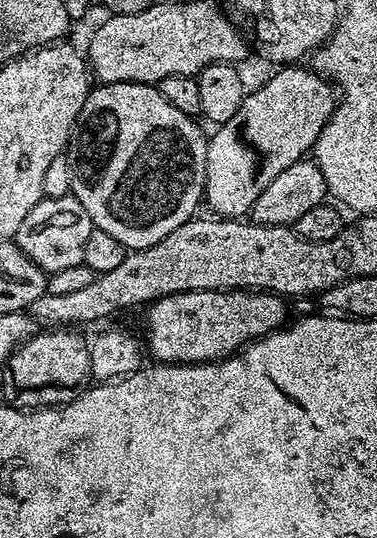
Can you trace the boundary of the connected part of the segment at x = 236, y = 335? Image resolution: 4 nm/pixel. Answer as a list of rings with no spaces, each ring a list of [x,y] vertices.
[[[191,290],[157,298],[147,307],[146,346],[157,363],[218,362],[249,342],[279,330],[284,322],[285,299],[258,290]]]

